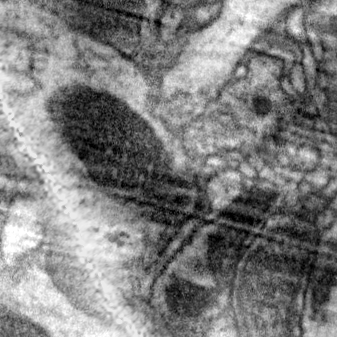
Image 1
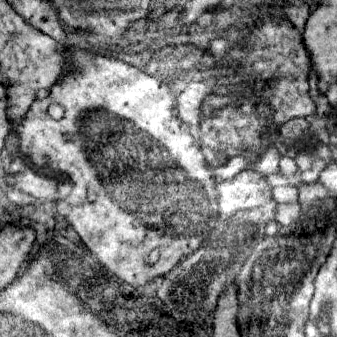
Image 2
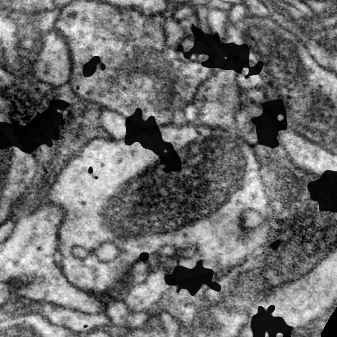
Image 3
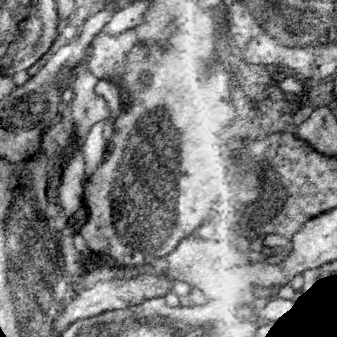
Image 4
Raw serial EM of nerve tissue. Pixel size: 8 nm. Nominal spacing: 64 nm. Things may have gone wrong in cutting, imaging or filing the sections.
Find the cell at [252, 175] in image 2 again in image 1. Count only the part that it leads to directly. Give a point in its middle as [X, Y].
[223, 189]

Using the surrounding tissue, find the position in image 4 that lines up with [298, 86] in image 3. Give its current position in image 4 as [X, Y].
[155, 331]

